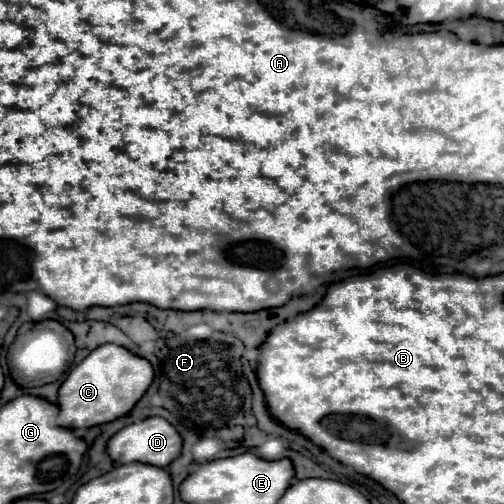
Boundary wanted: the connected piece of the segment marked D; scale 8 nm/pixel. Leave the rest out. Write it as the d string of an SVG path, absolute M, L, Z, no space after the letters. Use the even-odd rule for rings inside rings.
M148 417L140 423L132 423L124 429L120 429L108 443L108 455L116 465L126 463L150 463L156 467L168 467L174 459L182 455L182 437L180 433L162 417Z

